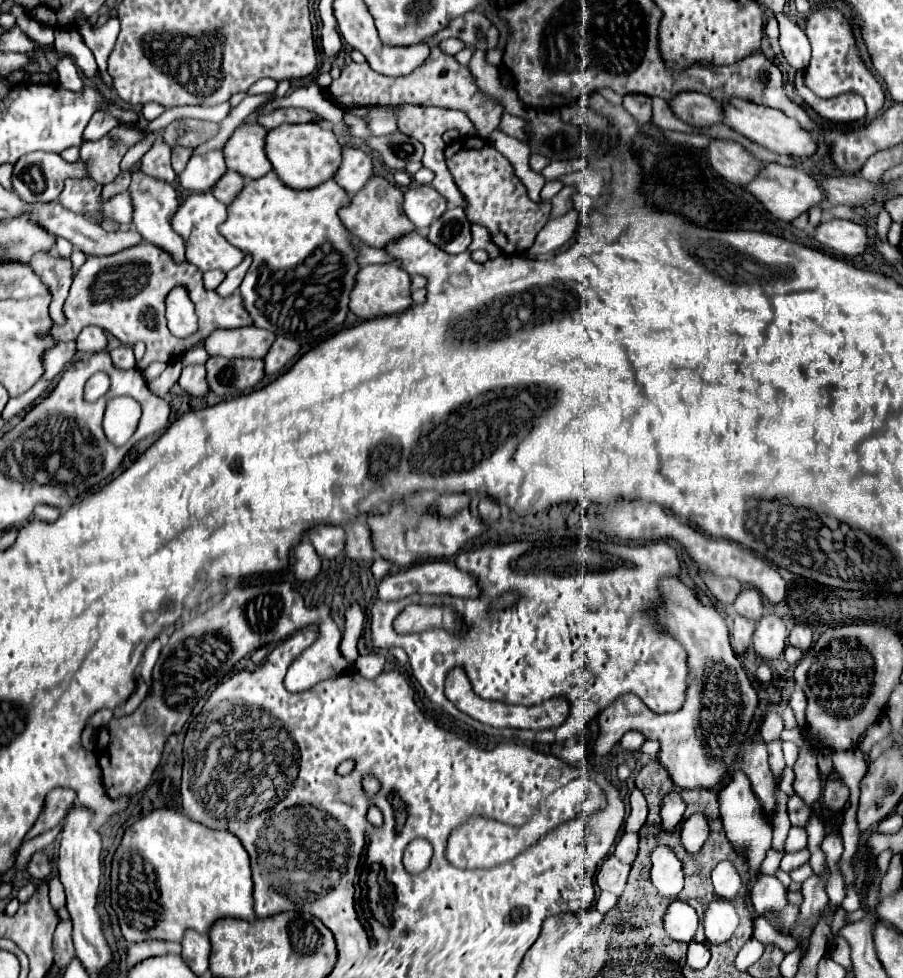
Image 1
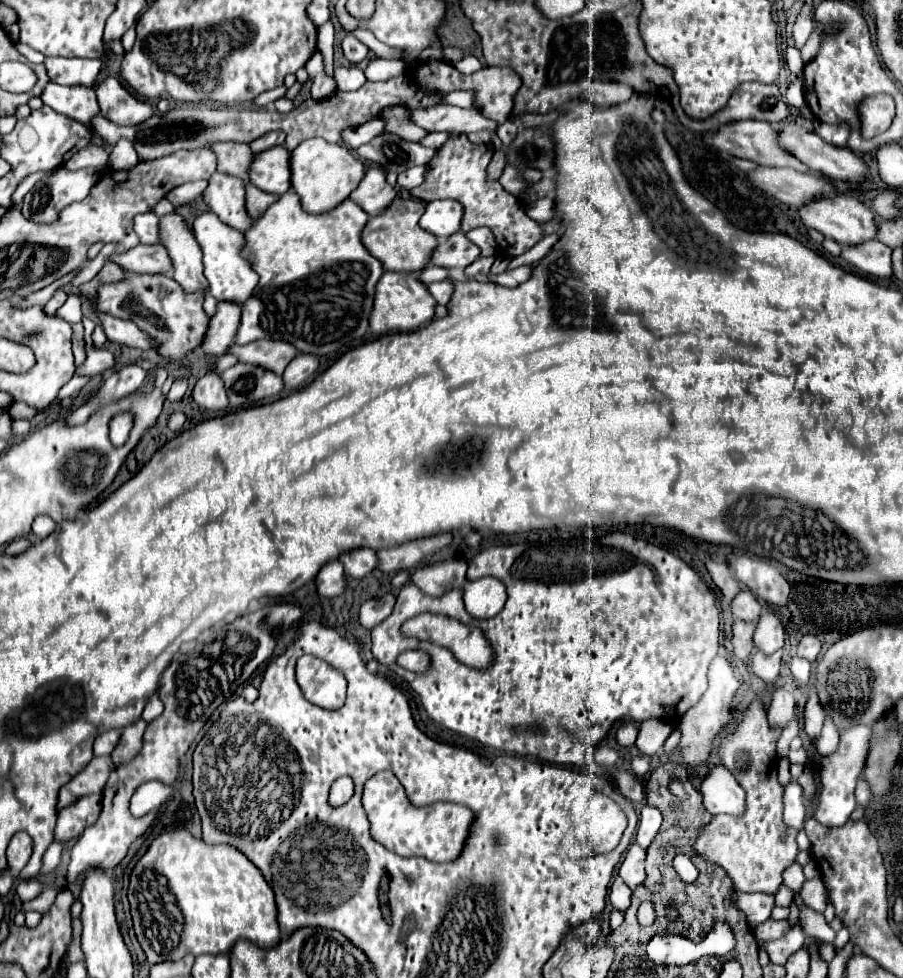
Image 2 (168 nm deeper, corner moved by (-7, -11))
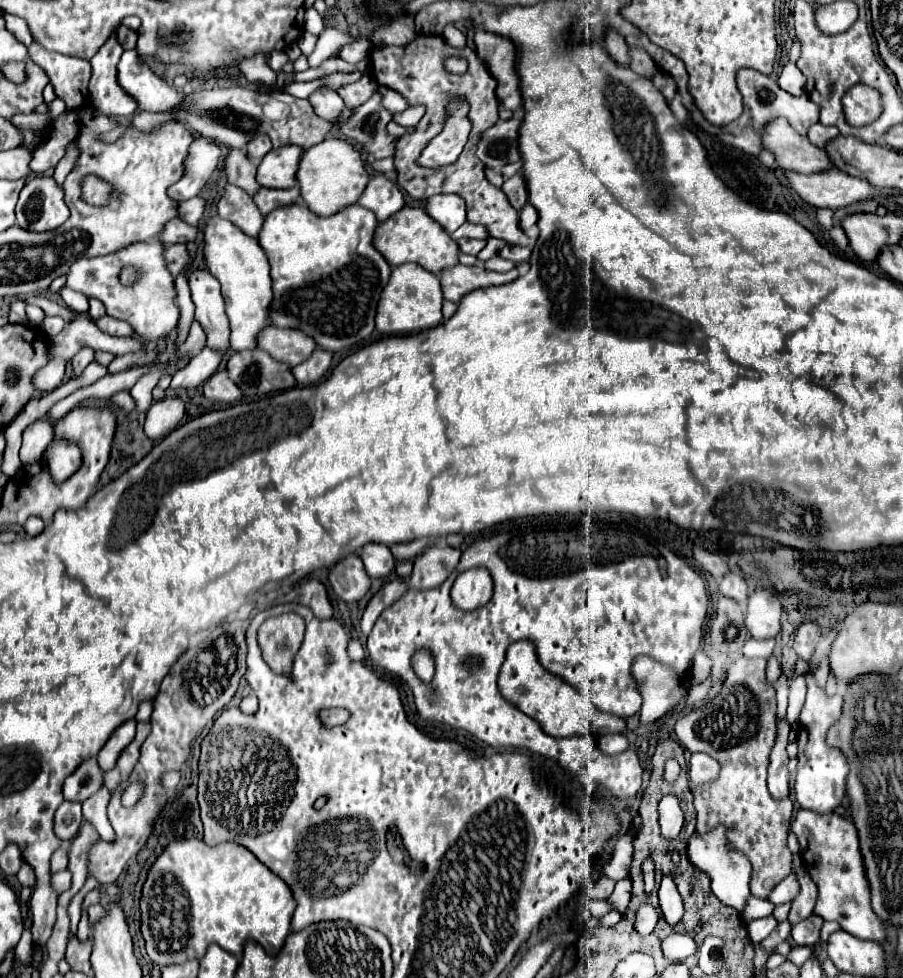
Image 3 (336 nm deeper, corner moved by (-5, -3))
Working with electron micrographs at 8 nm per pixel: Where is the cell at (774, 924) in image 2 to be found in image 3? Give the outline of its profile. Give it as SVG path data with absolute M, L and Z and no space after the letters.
M773 915L769 917L763 917L763 919L755 919L751 923L747 923L747 931L749 931L749 939L753 943L759 943L763 941L765 937L769 937L769 933L777 927L777 921Z

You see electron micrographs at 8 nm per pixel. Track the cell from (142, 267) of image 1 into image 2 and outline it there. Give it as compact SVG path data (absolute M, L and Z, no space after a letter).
M137 273L127 275L125 279L115 283L101 283L97 287L95 309L117 319L133 321L155 343L155 351L163 359L163 363L171 365L173 361L181 361L187 353L193 353L197 347L201 347L207 335L211 317L203 309L203 297L203 289L185 293L181 285L177 285L177 281L169 275Z

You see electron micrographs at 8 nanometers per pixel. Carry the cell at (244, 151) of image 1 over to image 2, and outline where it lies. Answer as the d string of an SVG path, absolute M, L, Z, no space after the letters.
M271 147L253 155L249 165L249 183L261 191L281 195L291 189L289 177L289 151L285 147Z

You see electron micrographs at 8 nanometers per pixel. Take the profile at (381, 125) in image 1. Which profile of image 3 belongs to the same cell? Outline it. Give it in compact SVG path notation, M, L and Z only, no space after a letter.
M329 89L313 93L309 97L309 103L313 105L313 109L319 117L323 117L325 121L331 121L331 123L341 123L351 115L351 109L347 109L345 103L339 99L339 95Z

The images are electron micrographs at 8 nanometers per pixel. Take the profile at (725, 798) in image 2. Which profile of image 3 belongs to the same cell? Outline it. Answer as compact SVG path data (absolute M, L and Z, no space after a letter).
M691 753L689 757L689 779L693 785L715 779L719 773L719 763L707 753Z

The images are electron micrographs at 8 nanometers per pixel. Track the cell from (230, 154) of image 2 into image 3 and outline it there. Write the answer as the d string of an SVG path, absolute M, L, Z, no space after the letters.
M231 149L227 155L227 161L225 161L225 171L227 171L229 183L247 191L251 197L261 189L261 185L255 179L257 163L251 161L245 151Z

